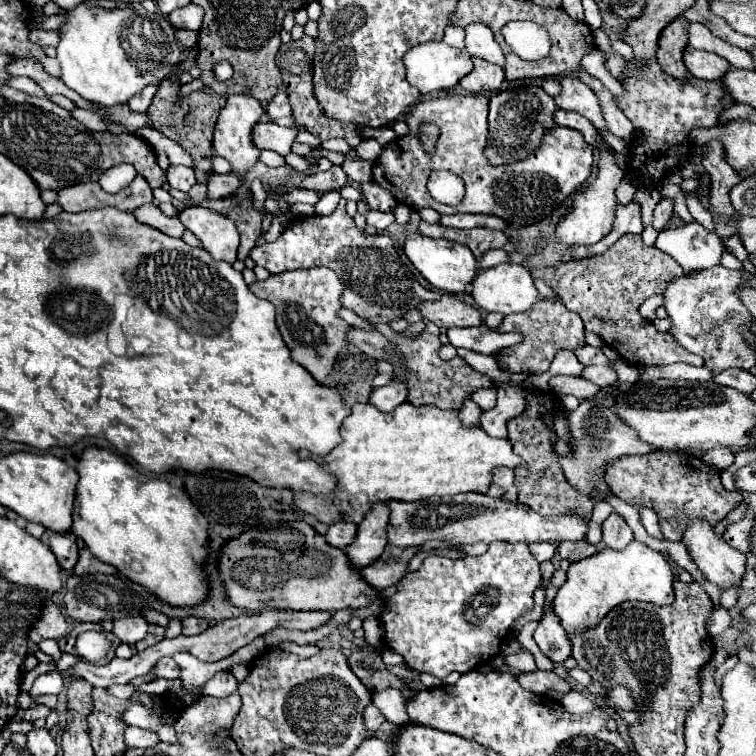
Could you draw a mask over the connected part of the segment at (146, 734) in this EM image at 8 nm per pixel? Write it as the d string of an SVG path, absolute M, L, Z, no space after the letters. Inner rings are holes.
M129 727L125 731L125 743L127 747L153 747L155 743L159 743L159 735L155 731Z

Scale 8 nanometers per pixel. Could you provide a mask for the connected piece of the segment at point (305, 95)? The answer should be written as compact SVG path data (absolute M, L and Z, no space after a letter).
M303 35L299 41L289 41L289 43L283 43L279 47L279 57L275 57L275 63L279 65L279 71L281 71L281 77L283 77L283 85L285 85L285 91L287 95L291 97L291 109L293 109L293 119L303 125L311 135L319 137L321 141L323 139L333 139L333 137L339 137L339 139L345 139L349 143L349 147L357 147L361 143L361 137L355 129L353 123L337 123L337 121L331 121L329 117L323 115L321 107L317 105L315 101L315 95L313 95L313 53L315 53L315 41L307 35Z

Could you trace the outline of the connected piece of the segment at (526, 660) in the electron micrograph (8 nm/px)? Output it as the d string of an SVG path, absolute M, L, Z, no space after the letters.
M525 649L515 653L515 655L507 655L505 665L509 665L515 671L535 671L537 669L533 655L529 651L525 651Z

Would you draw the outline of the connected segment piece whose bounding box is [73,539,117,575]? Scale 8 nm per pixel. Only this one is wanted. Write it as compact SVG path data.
M77 539L77 545L79 545L79 561L77 561L77 565L75 565L75 575L87 575L87 573L107 573L107 575L113 575L113 573L117 573L117 569L113 569L111 565L105 565L105 563L101 563L89 549L87 549L87 545L81 541L81 539Z

